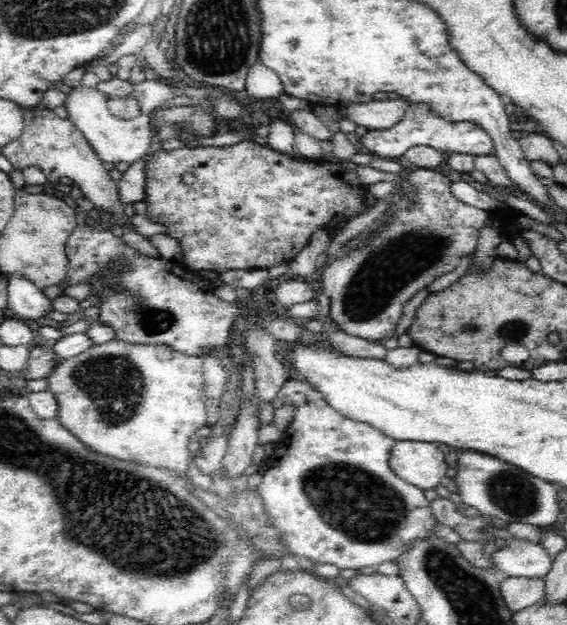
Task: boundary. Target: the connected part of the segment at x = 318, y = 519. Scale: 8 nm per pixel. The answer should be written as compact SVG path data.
M288 379L280 388L277 399L282 402L282 406L293 406L292 422L284 430L284 439L278 445L272 460L263 469L262 481L258 486L258 493L263 500L265 512L268 512L274 527L276 527L287 550L296 557L304 556L316 563L331 564L341 568L362 568L364 566L376 567L384 561L395 561L402 553L408 552L413 541L428 538L436 525L436 518L432 513L431 503L424 497L424 490L408 484L404 479L398 478L397 474L392 472L389 467L388 459L390 458L390 449L394 446L395 440L389 436L384 436L378 429L363 422L356 422L344 415L336 412L327 402L326 399L317 391L313 390L306 382L300 382L296 379Z

